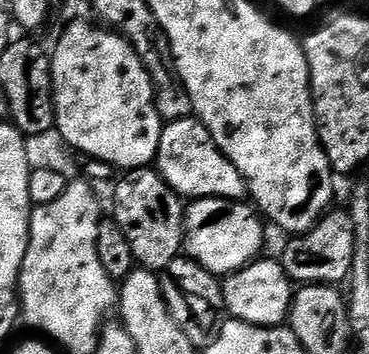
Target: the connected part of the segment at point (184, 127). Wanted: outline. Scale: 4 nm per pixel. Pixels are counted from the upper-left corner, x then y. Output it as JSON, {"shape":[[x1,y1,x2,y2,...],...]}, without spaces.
{"shape":[[197,118,164,123,157,171,180,198,186,198,188,201,209,198,246,201,249,196,247,183,237,166,233,166,233,162,225,158,225,154,213,142,209,130]]}

